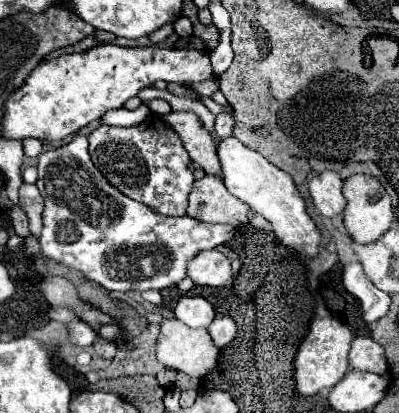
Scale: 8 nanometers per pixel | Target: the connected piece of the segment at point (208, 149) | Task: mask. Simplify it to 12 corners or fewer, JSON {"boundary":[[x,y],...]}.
{"boundary":[[195,113],[163,119],[181,137],[191,161],[219,177],[217,145]]}

